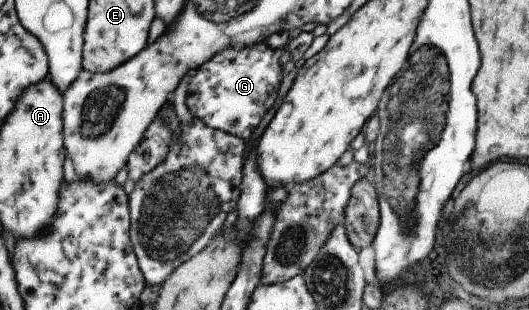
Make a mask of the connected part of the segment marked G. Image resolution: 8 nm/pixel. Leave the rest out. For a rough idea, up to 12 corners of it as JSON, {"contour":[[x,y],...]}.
{"contour":[[227,47],[188,110],[248,140],[279,96],[285,47]]}

